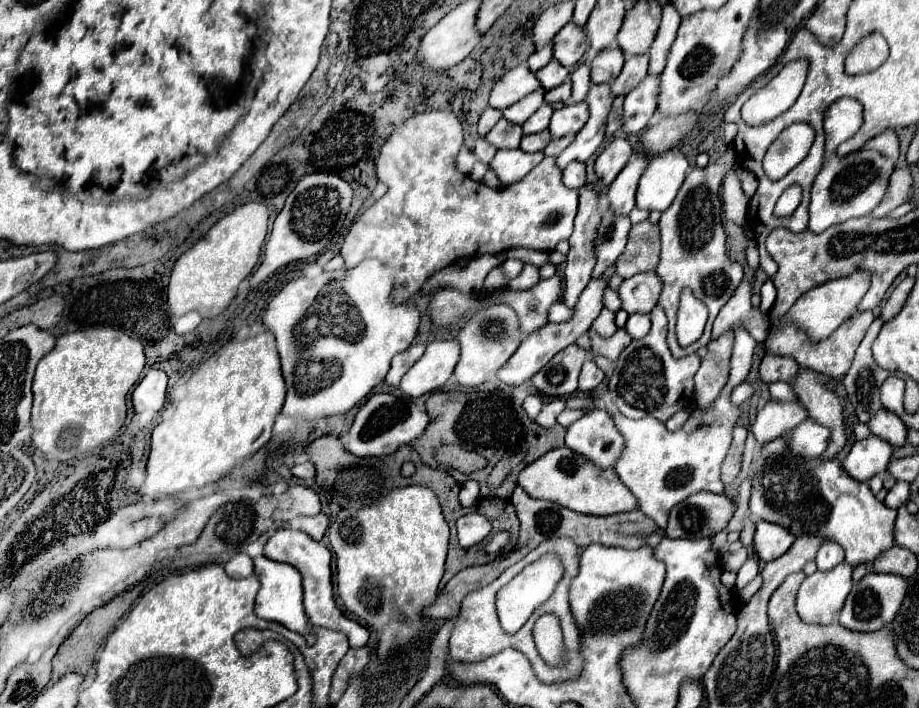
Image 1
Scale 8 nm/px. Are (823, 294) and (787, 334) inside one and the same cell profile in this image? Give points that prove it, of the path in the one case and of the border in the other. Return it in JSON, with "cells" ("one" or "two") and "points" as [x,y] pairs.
{"cells":"two","points":[[771,328],[777,329],[785,324],[794,324],[808,336],[812,343],[819,343],[831,337],[843,325],[843,322],[855,313]]}

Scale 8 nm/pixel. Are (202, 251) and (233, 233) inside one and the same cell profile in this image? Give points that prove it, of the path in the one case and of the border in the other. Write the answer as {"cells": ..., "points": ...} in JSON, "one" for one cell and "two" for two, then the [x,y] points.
{"cells":"one","points":[[212,255]]}

